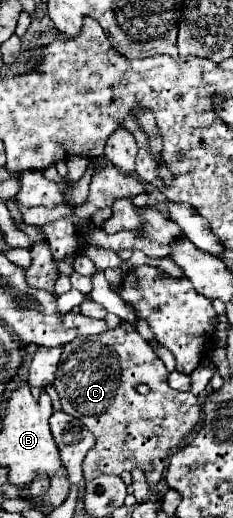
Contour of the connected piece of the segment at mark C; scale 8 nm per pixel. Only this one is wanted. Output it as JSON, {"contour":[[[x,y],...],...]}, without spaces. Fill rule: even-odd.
{"contour":[[[123,320],[113,330],[107,330],[93,338],[75,338],[73,342],[63,346],[61,362],[57,368],[55,390],[59,392],[63,410],[73,418],[79,418],[95,436],[95,446],[87,452],[83,462],[85,480],[93,480],[103,474],[119,476],[123,470],[131,472],[133,468],[145,472],[149,486],[155,486],[161,480],[171,450],[181,446],[181,440],[199,422],[199,412],[201,412],[197,396],[193,396],[191,392],[179,392],[169,388],[167,376],[169,372],[165,364],[155,356],[147,340],[143,340],[127,320]],[[141,384],[147,384],[151,388],[147,396],[141,396],[137,392],[137,386]]]}

